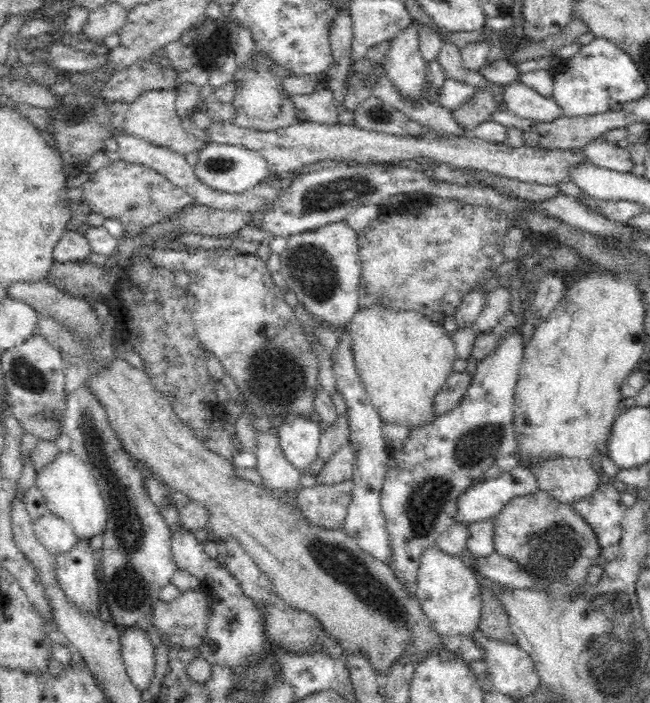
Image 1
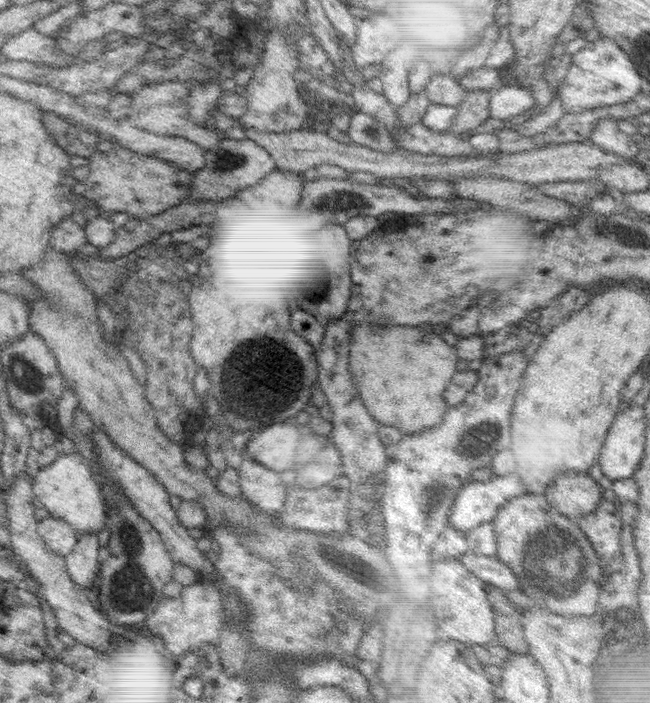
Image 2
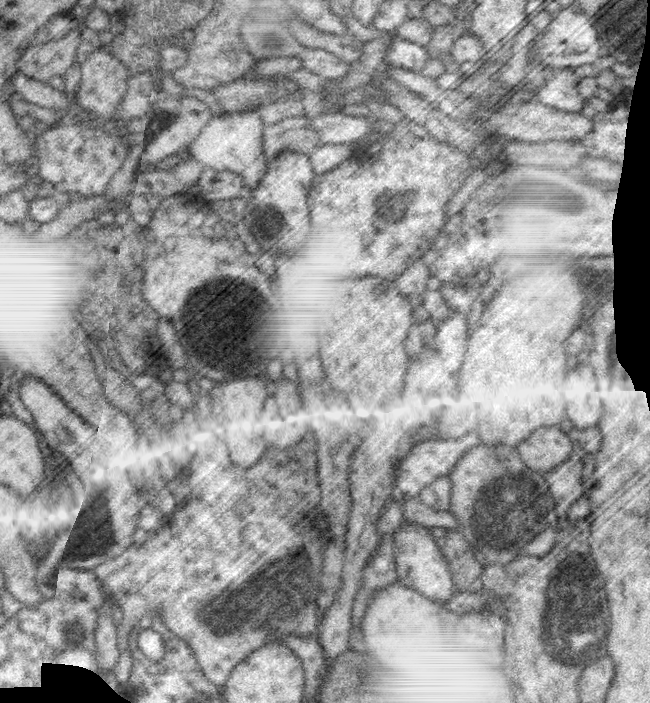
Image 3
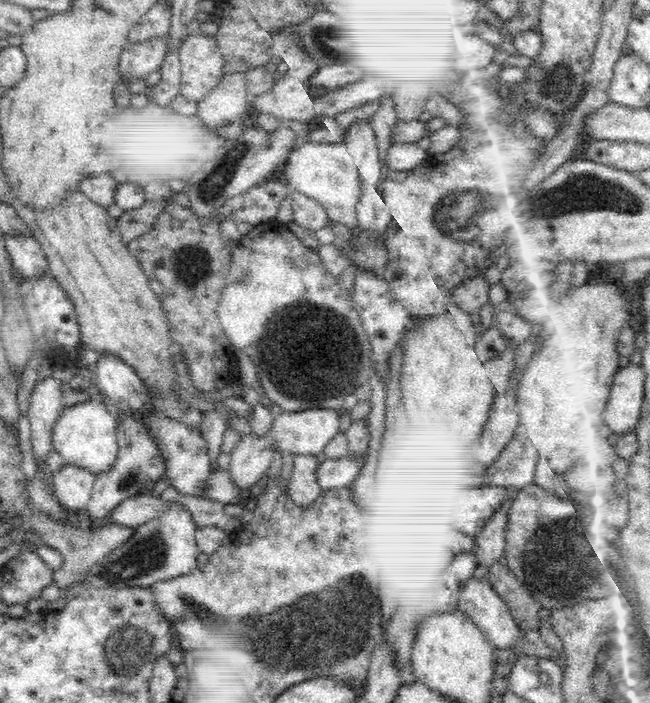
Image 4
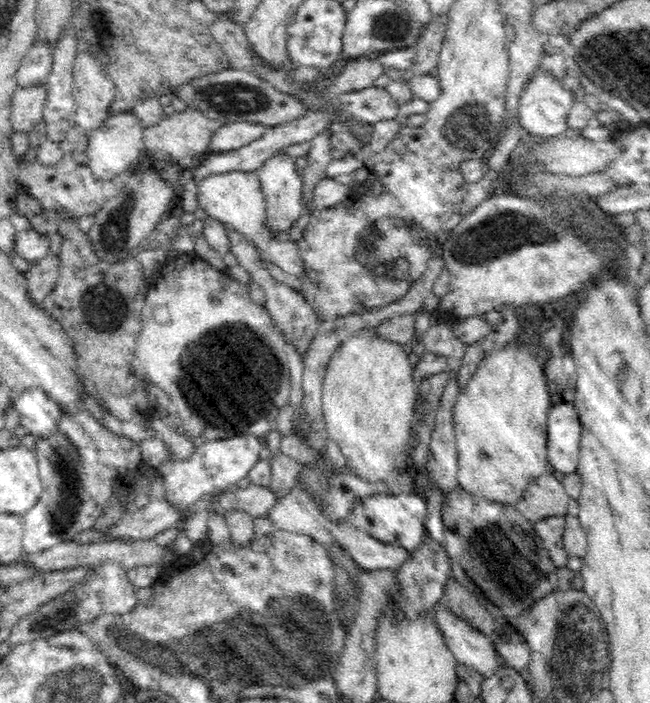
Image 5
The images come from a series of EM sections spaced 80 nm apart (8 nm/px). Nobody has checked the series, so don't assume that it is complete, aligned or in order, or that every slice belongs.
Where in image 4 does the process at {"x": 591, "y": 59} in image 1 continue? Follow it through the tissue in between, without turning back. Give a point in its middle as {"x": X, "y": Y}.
{"x": 647, "y": 36}

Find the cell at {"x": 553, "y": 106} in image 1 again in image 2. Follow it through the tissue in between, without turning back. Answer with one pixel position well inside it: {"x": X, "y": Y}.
{"x": 508, "y": 102}

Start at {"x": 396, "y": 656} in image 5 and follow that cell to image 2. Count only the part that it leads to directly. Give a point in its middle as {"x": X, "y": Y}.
{"x": 454, "y": 689}

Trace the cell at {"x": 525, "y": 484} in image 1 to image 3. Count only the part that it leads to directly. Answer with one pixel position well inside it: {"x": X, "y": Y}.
{"x": 427, "y": 460}

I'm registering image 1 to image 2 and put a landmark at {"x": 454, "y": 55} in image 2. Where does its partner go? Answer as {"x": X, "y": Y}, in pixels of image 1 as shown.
{"x": 466, "y": 38}

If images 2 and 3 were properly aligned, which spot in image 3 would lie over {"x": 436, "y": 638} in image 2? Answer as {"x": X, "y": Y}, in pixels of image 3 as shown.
{"x": 387, "y": 588}

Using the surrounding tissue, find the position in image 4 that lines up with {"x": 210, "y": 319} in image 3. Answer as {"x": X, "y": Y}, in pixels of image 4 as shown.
{"x": 290, "y": 345}

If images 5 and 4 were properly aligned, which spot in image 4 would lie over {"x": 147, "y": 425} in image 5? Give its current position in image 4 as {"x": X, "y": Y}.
{"x": 221, "y": 391}

